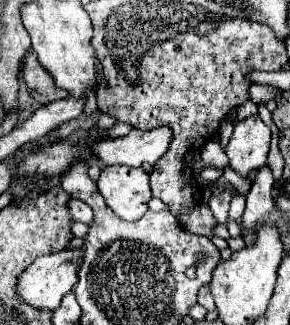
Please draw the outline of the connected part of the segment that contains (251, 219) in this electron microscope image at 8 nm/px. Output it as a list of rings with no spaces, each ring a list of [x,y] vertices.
[[[264,164],[254,182],[252,182],[252,190],[246,196],[246,210],[244,210],[244,240],[246,246],[250,246],[254,242],[254,232],[258,226],[258,220],[264,220],[272,208],[274,208],[274,200],[272,200],[272,184],[274,184],[274,176],[268,164]]]

